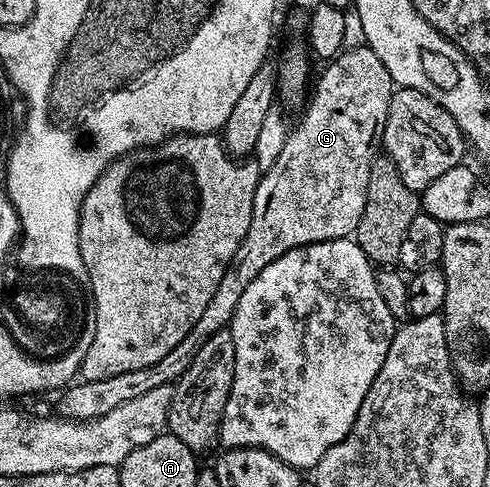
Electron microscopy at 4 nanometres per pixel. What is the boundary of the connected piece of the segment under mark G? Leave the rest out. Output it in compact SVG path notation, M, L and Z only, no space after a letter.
M366 47L344 49L335 60L326 62L322 68L323 74L320 75L319 82L317 77L313 92L306 102L307 110L296 127L288 132L277 163L261 173L257 191L253 195L253 219L249 223L249 231L245 231L245 239L241 239L241 247L237 247L225 275L221 275L221 283L217 283L217 291L213 299L209 299L201 319L193 323L193 331L189 331L189 335L185 335L185 339L181 339L181 343L173 347L173 351L167 352L149 367L125 371L121 375L111 376L110 379L80 380L64 388L61 393L63 398L60 399L57 409L58 416L66 417L69 421L92 421L108 411L113 411L113 407L130 403L156 387L172 386L181 375L185 375L189 363L193 363L193 355L201 351L201 343L205 343L209 335L217 335L217 331L230 326L245 287L249 287L249 283L253 283L253 279L257 279L257 275L261 275L261 271L265 271L265 267L269 267L273 259L281 259L285 251L293 251L297 247L351 237L354 234L357 223L361 223L361 211L365 211L365 195L369 195L369 171L373 171L375 158L381 153L393 82L389 71L385 71L385 63L381 63L381 59L377 59L377 55L373 55L373 51Z

